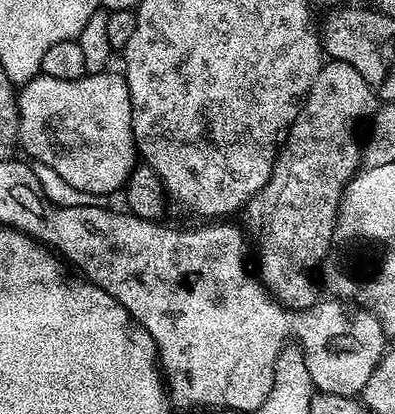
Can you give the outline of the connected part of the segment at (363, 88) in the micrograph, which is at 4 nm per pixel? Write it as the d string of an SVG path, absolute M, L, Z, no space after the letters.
M327 61L290 123L270 179L252 199L253 205L258 205L250 214L259 226L257 277L275 302L291 310L306 310L319 301L310 269L314 258L321 259L323 254L322 242L314 233L319 230L326 240L334 237L342 191L362 161L364 146L358 143L358 129L366 117L366 121L371 117L374 102L373 88L352 64Z

